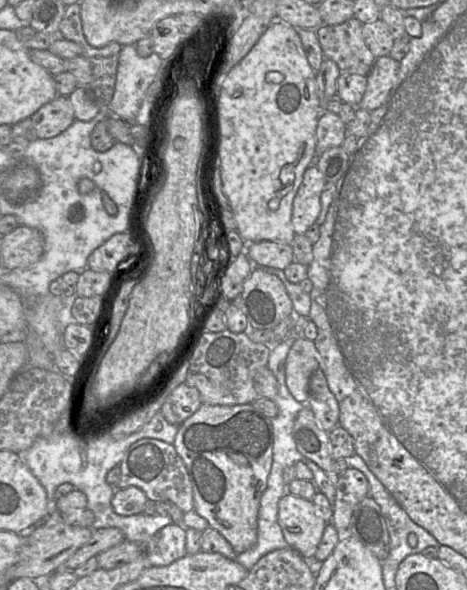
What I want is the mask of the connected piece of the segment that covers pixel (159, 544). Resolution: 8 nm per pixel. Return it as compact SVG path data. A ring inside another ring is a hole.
M170 524L156 532L144 545L149 566L168 566L186 555L186 528Z

